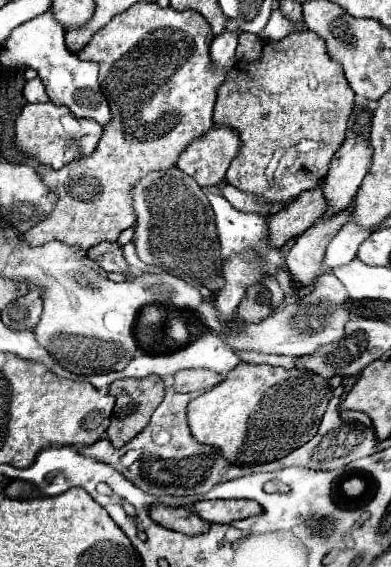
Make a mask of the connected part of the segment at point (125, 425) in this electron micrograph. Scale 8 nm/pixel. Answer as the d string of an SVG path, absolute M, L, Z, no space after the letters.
M151 375L145 379L119 379L119 381L111 383L109 395L113 395L117 401L113 407L111 425L107 427L107 439L113 443L113 447L123 447L129 439L133 439L149 423L151 413L157 409L159 401L165 395L163 379L157 375Z

